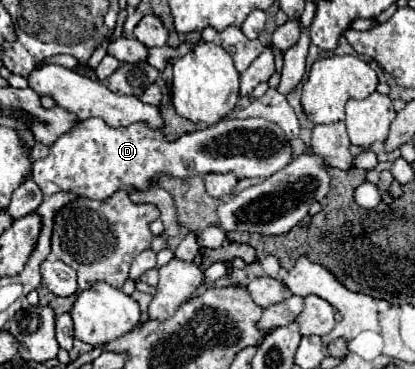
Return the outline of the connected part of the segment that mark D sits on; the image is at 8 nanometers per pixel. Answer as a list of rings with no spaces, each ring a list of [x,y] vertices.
[[[88,118],[80,122],[78,126],[74,126],[70,132],[66,132],[64,136],[60,136],[56,144],[50,148],[48,158],[32,164],[32,178],[42,188],[44,196],[66,190],[66,192],[74,192],[76,196],[86,196],[92,200],[106,200],[118,188],[126,188],[128,192],[132,188],[148,188],[162,172],[176,176],[176,178],[208,174],[208,172],[234,172],[238,178],[252,178],[252,176],[268,178],[274,172],[282,170],[286,164],[290,164],[290,160],[292,160],[292,148],[282,128],[262,118],[222,120],[206,130],[184,134],[176,142],[166,142],[160,130],[152,130],[142,122],[130,124],[128,128],[110,128],[100,118]]]

